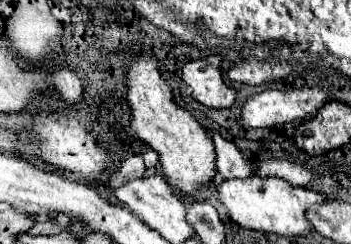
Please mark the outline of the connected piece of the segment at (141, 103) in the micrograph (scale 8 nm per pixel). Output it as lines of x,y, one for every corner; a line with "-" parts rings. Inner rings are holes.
139,53
127,63
125,101
129,107
131,129
141,141
145,141
151,149
159,153
159,161
169,183
173,183
185,193
191,193
199,185
209,183
213,179
215,175
213,141
209,139
205,129
197,123
197,119
173,101
171,87
161,77
157,61
151,55

